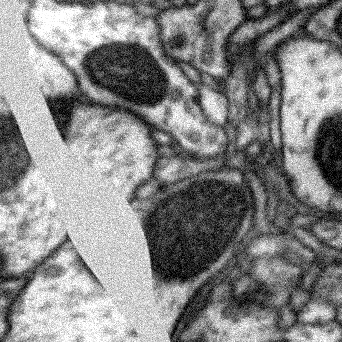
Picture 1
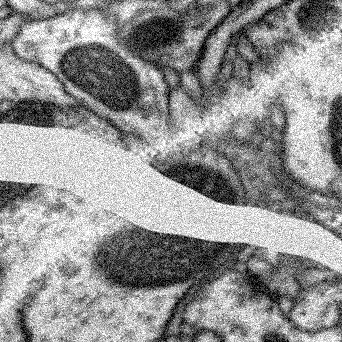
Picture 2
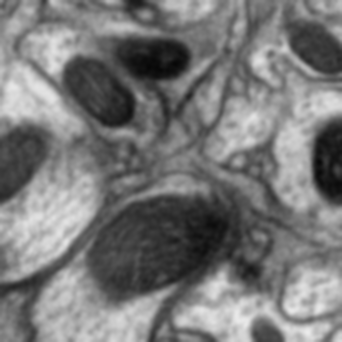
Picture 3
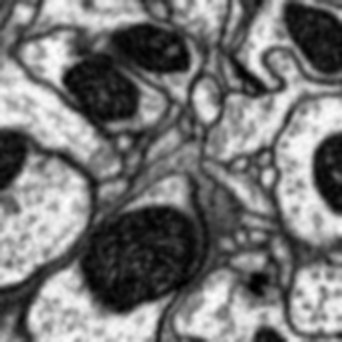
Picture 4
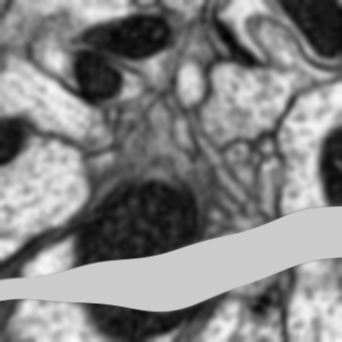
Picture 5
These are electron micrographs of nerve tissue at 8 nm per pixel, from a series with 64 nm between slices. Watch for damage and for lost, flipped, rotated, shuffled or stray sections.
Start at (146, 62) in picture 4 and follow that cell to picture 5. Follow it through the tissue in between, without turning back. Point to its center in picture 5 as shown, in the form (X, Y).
(103, 23)

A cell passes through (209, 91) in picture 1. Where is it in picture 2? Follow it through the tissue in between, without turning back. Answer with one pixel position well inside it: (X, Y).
(185, 114)

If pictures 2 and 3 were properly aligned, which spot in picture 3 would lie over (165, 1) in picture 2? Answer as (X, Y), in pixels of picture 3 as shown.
(169, 28)

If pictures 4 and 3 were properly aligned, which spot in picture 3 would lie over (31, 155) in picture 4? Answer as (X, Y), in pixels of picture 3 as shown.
(41, 159)

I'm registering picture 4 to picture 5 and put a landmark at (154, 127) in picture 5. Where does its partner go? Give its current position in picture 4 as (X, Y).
(166, 155)

